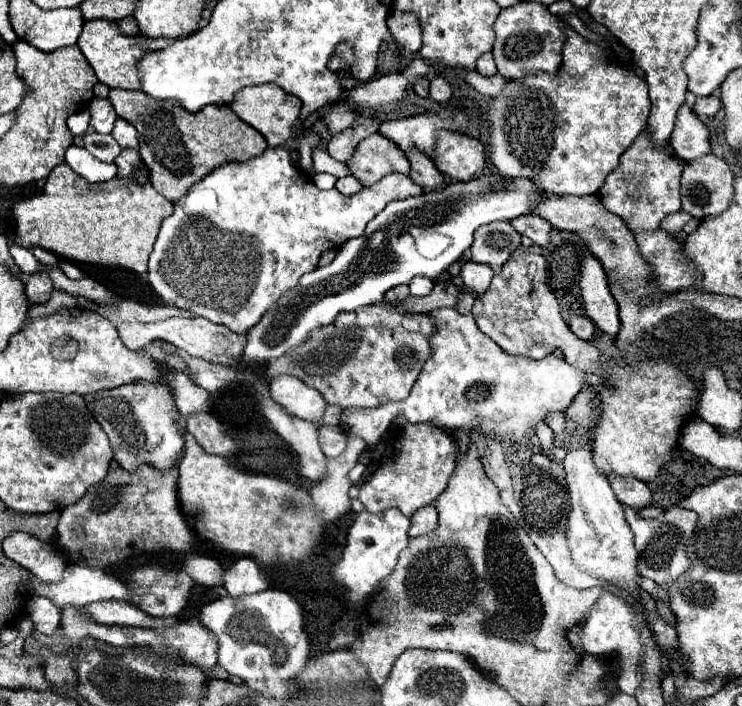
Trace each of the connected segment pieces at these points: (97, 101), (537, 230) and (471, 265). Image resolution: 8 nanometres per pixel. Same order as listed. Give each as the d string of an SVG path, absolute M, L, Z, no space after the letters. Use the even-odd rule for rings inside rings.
M94 97L92 99L92 103L90 103L90 115L92 115L90 125L98 133L110 133L112 127L114 127L114 121L118 117L116 111L114 111L114 107L110 105L110 101L102 99L102 97Z
M522 215L522 217L516 217L510 223L520 235L530 237L536 245L546 245L550 241L550 229L552 227L550 227L550 223L546 223L538 215Z
M466 261L462 265L462 273L460 273L462 281L464 281L464 287L468 291L474 291L478 297L486 293L492 277L494 277L494 269L492 267L486 267L486 265L478 265L474 261Z

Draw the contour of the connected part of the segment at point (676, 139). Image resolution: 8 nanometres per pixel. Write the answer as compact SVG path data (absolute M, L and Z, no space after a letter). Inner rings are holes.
M686 93L686 99L676 115L676 127L670 137L670 147L676 157L684 161L694 161L706 153L710 153L710 131L708 127L694 115L692 93Z

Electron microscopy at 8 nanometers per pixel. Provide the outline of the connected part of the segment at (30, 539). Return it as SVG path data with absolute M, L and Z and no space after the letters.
M13 532L4 539L2 548L8 559L30 569L44 583L58 581L66 567L66 555L54 543L44 543L30 533Z

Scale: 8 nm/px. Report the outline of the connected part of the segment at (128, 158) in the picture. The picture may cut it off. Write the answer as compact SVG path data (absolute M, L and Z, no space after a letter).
M122 149L122 153L116 159L116 167L118 167L118 177L120 179L128 179L128 181L138 183L138 185L146 185L150 181L148 179L148 169L142 163L136 149Z

